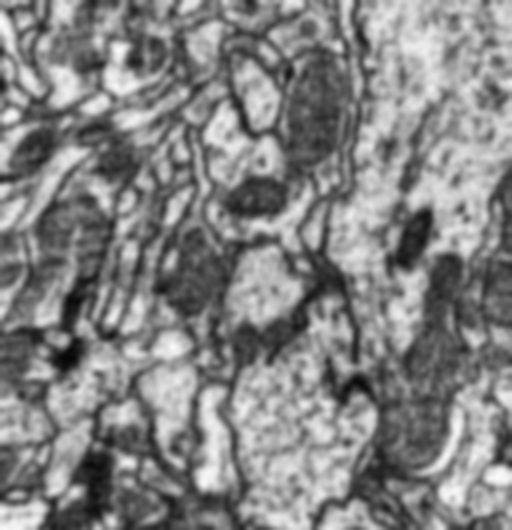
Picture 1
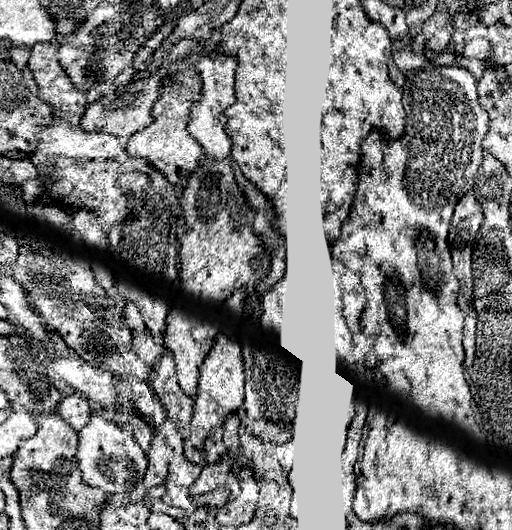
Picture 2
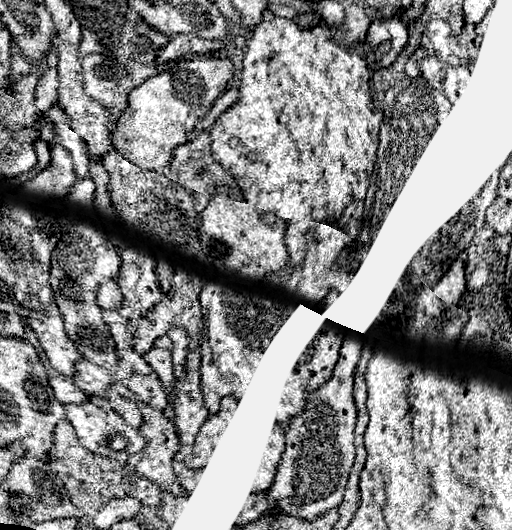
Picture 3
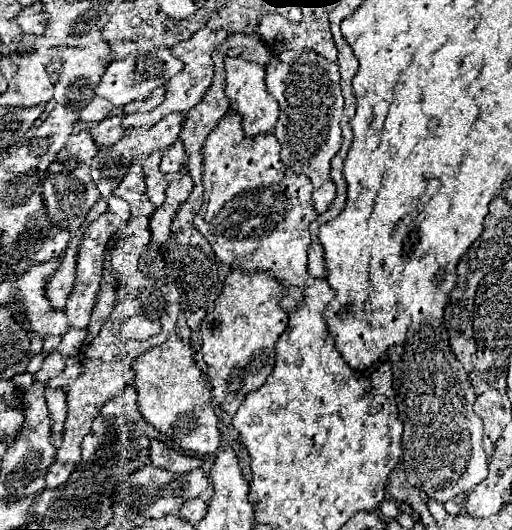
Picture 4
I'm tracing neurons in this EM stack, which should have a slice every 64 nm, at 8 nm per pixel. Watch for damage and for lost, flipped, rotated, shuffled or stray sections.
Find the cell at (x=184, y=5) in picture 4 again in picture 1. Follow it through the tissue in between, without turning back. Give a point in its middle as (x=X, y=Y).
(x=189, y=4)

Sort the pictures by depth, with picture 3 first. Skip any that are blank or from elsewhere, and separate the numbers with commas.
3, 4, 1, 2

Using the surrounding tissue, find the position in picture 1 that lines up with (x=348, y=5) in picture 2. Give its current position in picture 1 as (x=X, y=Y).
(x=307, y=522)

